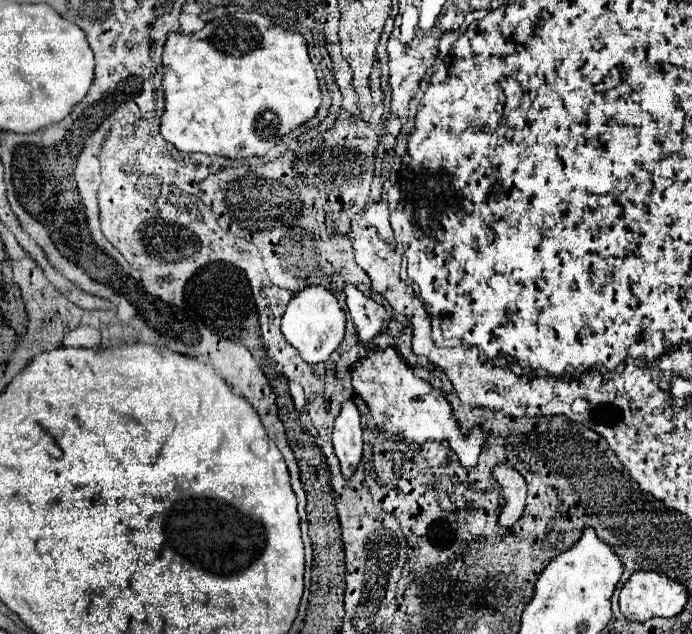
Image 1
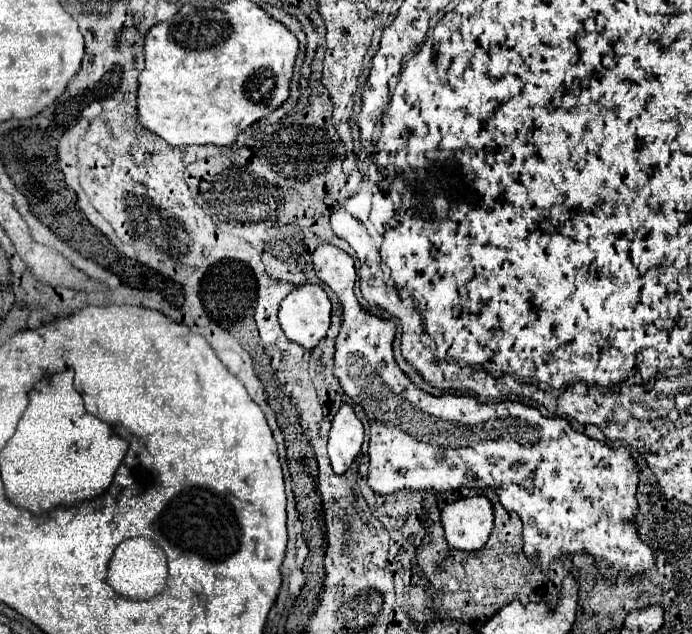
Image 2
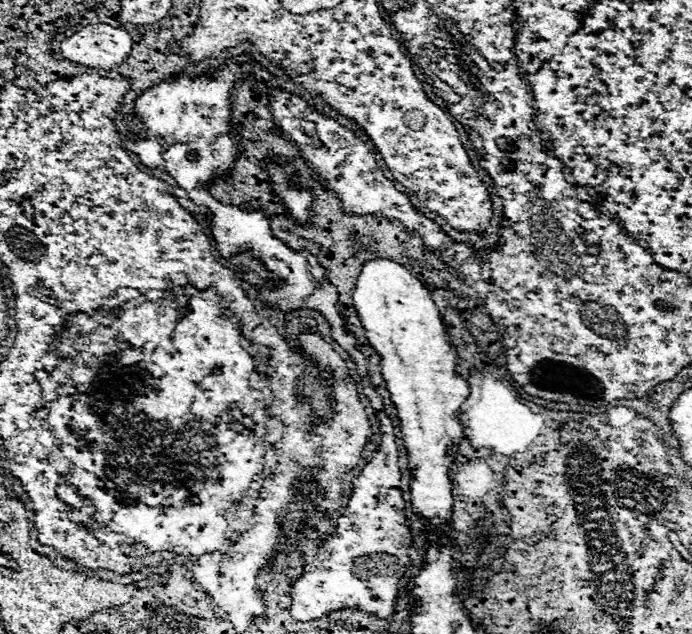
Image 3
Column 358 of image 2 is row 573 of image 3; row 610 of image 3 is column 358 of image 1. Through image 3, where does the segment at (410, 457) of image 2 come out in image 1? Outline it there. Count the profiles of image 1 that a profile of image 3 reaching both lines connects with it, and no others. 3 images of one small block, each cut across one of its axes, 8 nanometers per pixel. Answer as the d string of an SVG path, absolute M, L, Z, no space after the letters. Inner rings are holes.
M348 284L344 288L346 292L346 302L348 302L348 310L352 314L352 320L356 324L358 336L360 340L368 346L368 342L380 334L380 330L388 324L390 316L386 314L386 310L376 304L370 296L364 296L358 288L354 288L352 284ZM388 348L384 352L368 350L366 358L360 360L360 364L352 372L352 386L366 400L374 424L386 436L402 436L410 444L424 444L424 440L448 440L450 448L458 454L464 468L476 466L486 434L480 430L480 426L474 426L472 434L468 436L462 434L442 392L430 382L416 378L394 348Z

